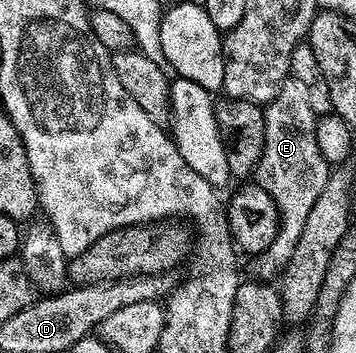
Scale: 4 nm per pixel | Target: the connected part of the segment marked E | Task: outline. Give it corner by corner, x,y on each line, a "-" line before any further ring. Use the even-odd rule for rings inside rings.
292,77
283,80
280,92
276,92
274,99
264,106
264,152
252,175
253,181
264,188
272,200
276,200
276,208
280,212
276,240
272,240
265,252
256,258
258,270
262,273
259,275
263,279
273,279
273,274
274,277
281,275
288,260
292,260
296,240
300,240
300,232
304,232
304,223
312,213
312,204
316,204
316,196
324,192
324,184
328,184
332,166
324,160
320,144
316,144
317,127
318,118
308,101
307,86

